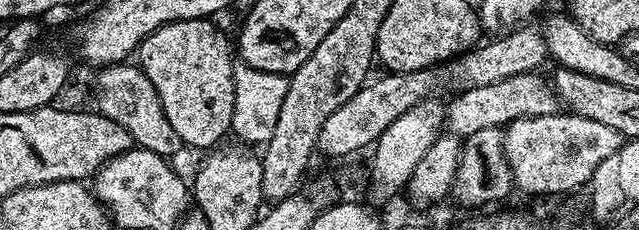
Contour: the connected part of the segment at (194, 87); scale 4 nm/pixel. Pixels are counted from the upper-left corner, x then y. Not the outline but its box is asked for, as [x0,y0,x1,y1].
[136,18,236,149]

